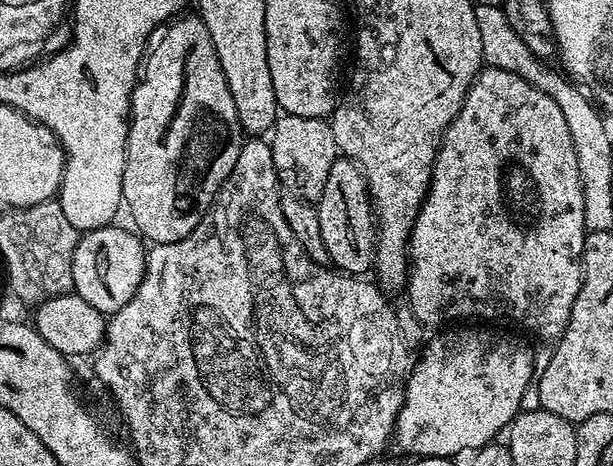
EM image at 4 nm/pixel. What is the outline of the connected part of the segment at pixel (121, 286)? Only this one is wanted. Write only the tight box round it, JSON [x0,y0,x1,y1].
[74,226,145,313]

